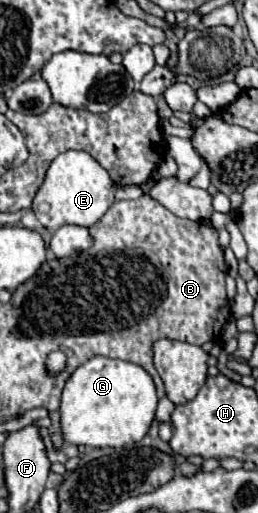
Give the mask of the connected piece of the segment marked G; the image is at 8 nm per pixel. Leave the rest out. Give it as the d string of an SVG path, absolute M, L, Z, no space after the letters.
M95 356L81 364L63 388L61 398L61 436L75 446L107 448L129 446L147 434L155 420L157 392L151 376L125 360Z

